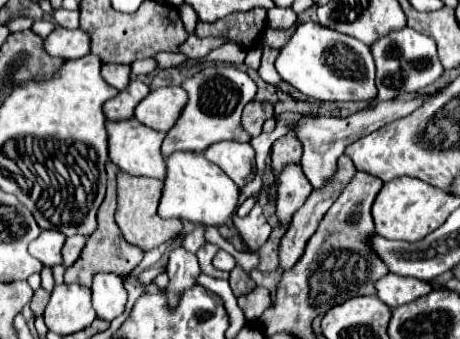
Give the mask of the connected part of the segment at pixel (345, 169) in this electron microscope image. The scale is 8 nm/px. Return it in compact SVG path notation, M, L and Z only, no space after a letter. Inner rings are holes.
M347 155L339 157L337 173L327 183L327 187L323 187L323 191L313 191L311 197L307 199L307 203L295 213L291 227L287 229L287 233L283 235L281 245L279 245L279 267L283 271L289 271L301 259L305 245L307 245L309 237L317 231L319 221L323 219L325 211L335 203L335 199L339 197L339 193L343 191L343 187L351 181L351 177L355 173L357 171L355 171L351 159L347 159Z

